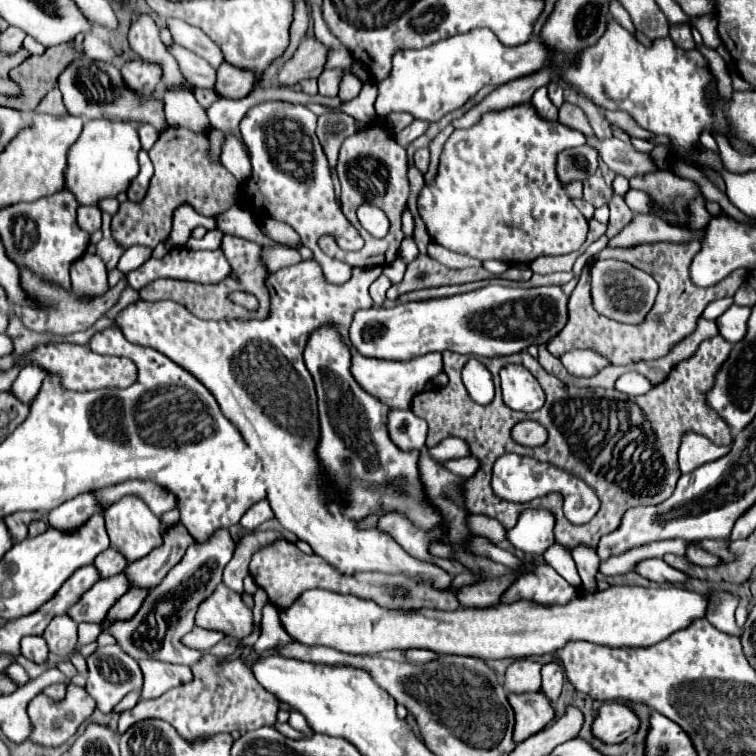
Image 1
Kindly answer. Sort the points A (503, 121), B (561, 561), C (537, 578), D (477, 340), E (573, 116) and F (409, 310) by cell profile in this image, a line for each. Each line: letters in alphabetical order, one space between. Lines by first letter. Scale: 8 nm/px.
A
B
C
D F
E

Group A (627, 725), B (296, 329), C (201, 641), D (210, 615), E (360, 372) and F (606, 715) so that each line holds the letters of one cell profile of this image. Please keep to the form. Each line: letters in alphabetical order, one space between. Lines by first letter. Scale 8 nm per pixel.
A F
B
C
D
E

